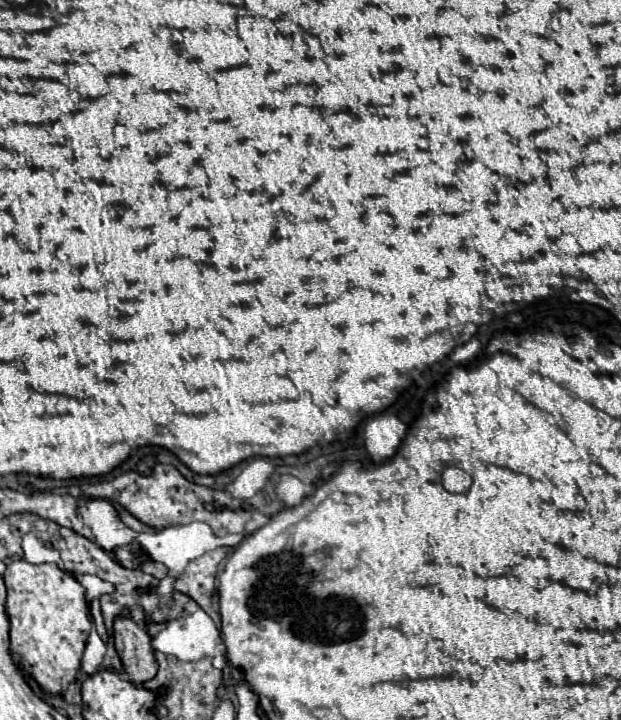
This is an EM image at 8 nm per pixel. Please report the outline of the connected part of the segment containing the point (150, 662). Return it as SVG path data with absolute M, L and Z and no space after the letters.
M126 616L116 618L114 640L116 640L116 652L122 658L124 676L132 684L142 686L144 682L156 676L156 660L154 650L150 646L150 636L146 630L138 628L132 622L132 618Z

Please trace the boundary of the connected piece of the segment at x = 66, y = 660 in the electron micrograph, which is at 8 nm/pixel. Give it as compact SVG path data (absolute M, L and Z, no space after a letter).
M12 560L6 566L4 582L8 590L6 598L6 616L10 620L10 654L16 656L22 668L36 680L44 694L60 694L64 696L70 682L74 682L80 670L80 658L86 646L86 638L90 634L92 622L88 620L86 594L82 584L68 576L64 570L54 564L30 564L26 560Z

